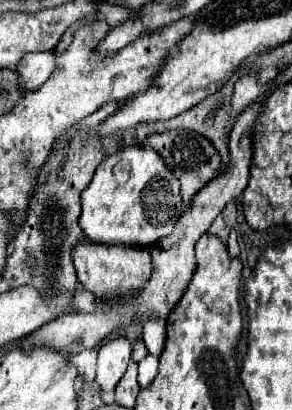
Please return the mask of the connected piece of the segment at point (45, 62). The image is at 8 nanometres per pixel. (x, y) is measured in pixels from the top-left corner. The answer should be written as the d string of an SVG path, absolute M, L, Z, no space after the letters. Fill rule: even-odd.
M37 51L25 55L17 67L21 75L21 85L25 85L29 91L35 91L45 81L49 81L49 75L53 75L55 65L57 65L55 51Z

